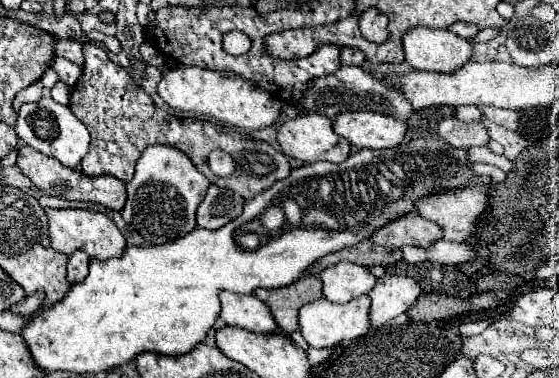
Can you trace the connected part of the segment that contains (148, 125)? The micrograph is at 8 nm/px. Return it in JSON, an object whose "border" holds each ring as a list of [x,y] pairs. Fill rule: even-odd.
{"border":[[[93,43],[83,45],[83,75],[75,83],[71,91],[71,103],[69,107],[75,111],[79,121],[87,127],[91,133],[91,147],[89,153],[81,161],[81,169],[89,177],[101,177],[101,175],[113,175],[121,179],[123,183],[129,183],[133,179],[133,169],[141,153],[155,143],[171,145],[181,149],[185,155],[191,157],[195,167],[207,175],[207,179],[223,189],[231,189],[233,193],[253,199],[255,195],[269,189],[275,181],[281,181],[289,175],[291,167],[283,153],[275,151],[269,143],[259,141],[251,135],[243,135],[235,129],[227,129],[219,123],[197,119],[197,117],[185,117],[177,119],[175,115],[159,109],[151,97],[133,83],[131,75],[117,63],[113,63],[107,53]],[[213,149],[223,149],[233,155],[237,167],[231,177],[217,177],[207,169],[207,157]]]}

